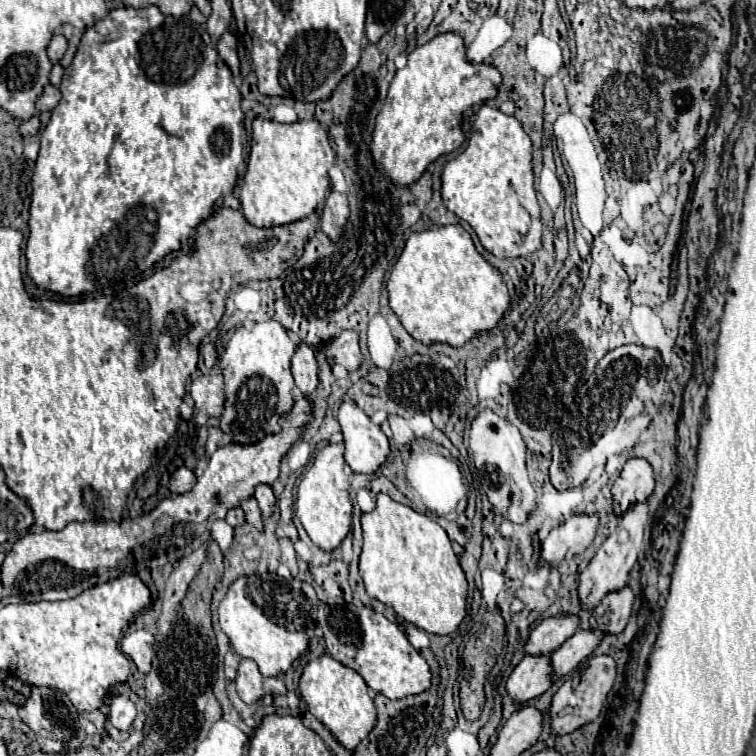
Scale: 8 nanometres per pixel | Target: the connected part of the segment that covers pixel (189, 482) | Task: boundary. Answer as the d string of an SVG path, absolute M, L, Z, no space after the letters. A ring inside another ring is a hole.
M181 466L171 474L169 490L171 490L171 494L181 494L181 492L189 492L189 488L193 488L193 484L195 484L195 474L189 468Z

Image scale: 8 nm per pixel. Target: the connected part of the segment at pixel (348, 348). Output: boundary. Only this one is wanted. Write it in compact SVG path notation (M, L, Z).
M345 330L345 332L341 332L341 336L337 336L331 342L327 342L325 356L327 356L331 366L333 364L341 364L349 372L357 370L359 364L363 362L363 356L361 356L361 350L359 350L357 332Z

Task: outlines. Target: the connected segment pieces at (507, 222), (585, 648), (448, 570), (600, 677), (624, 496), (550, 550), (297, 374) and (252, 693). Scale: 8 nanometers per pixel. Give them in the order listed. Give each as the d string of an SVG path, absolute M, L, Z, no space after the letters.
M483 104L471 116L471 138L467 148L445 164L441 174L441 196L447 210L469 222L479 242L497 258L515 258L541 246L541 218L533 188L531 140L521 124L499 108Z
M589 630L589 632L575 632L563 646L559 646L555 652L551 652L551 664L553 664L553 678L563 678L569 672L573 672L599 644L603 638L603 632Z
M377 494L375 510L361 516L363 526L363 552L359 562L359 574L365 582L365 590L375 600L391 606L403 620L423 628L425 632L447 636L455 632L465 618L467 604L467 580L451 548L451 540L445 530L429 516L415 512L413 508L391 500L387 494Z
M591 656L585 666L587 668L581 668L571 678L567 678L551 700L549 714L551 714L551 732L555 736L571 734L577 728L593 722L599 716L607 692L615 682L615 660L611 656Z
M631 458L611 488L613 512L621 516L621 512L633 504L633 500L647 500L653 492L653 486L655 478L651 466L641 458Z
M571 516L567 518L561 526L551 530L547 540L541 546L541 556L539 556L539 566L559 566L563 560L571 560L573 556L581 554L591 546L593 536L597 530L597 516Z
M301 344L293 356L293 378L297 388L303 396L309 396L313 400L315 388L319 384L317 380L317 360L313 354L313 348L307 344Z
M241 658L241 662L239 662L235 686L237 686L237 694L247 704L253 704L261 696L267 694L263 688L263 676L261 676L257 664L253 660L247 660L247 658Z

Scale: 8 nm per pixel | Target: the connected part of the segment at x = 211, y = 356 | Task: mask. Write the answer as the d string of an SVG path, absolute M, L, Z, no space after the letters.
M207 342L207 344L201 346L201 356L203 356L207 368L213 368L213 366L215 366L215 362L217 362L217 352L215 352L215 346L213 346L211 342Z

